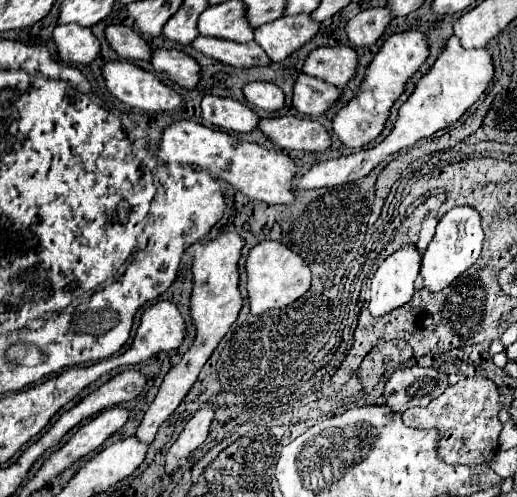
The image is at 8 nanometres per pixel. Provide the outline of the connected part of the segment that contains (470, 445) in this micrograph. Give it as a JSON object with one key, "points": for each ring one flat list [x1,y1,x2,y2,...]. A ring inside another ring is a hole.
{"points":[[475,376,475,378,463,378,455,386,449,386,439,398,435,398,429,406,425,408,409,408,403,414,403,422,413,428,439,428,441,440,439,440,439,456,449,462,449,464,479,464,489,460,497,452,497,440,501,432,501,422,497,418,501,404,501,396,497,392,497,386,493,380,485,376]]}

